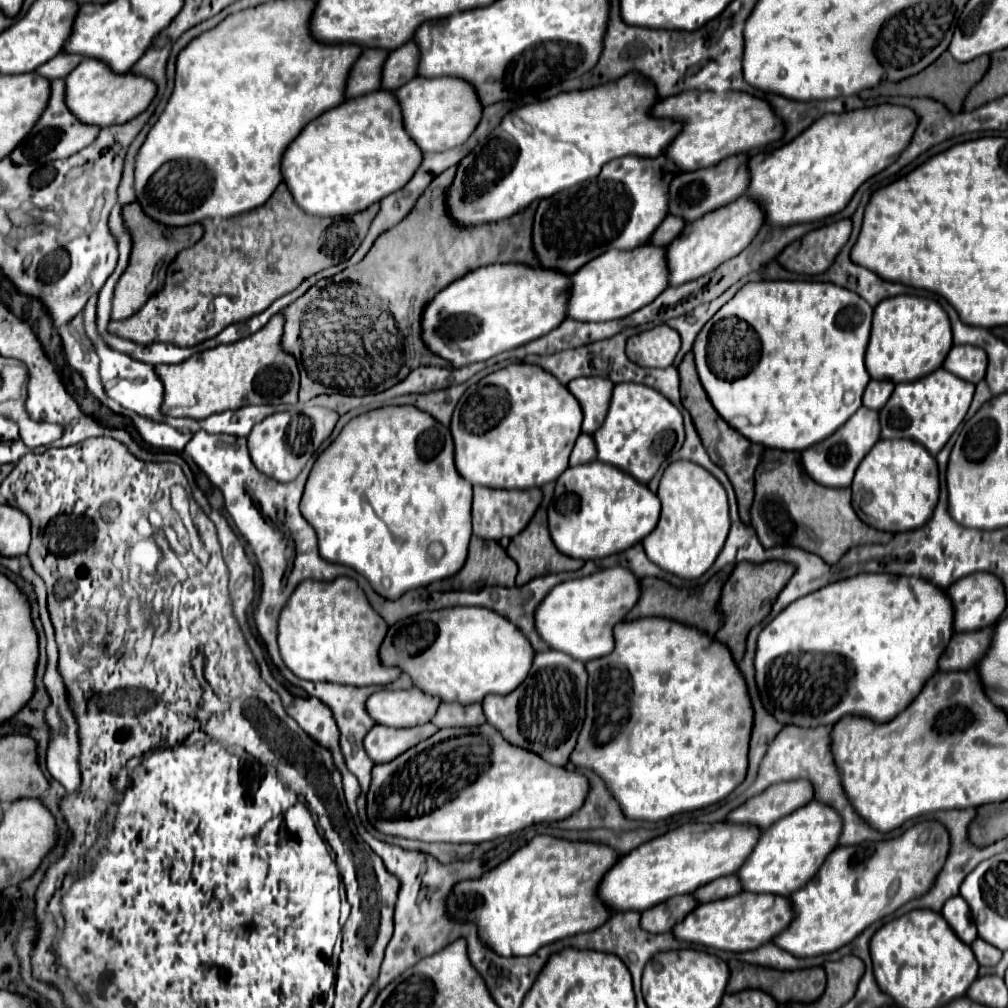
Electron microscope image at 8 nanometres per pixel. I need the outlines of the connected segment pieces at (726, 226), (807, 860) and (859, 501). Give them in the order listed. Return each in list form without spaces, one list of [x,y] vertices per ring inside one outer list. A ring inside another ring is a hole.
[[[744,197],[736,199],[732,205],[724,209],[706,213],[704,217],[700,217],[700,221],[692,221],[692,225],[686,225],[680,231],[680,235],[666,247],[668,287],[680,287],[718,269],[724,261],[744,251],[744,247],[750,245],[760,227],[762,227],[760,209],[756,209],[752,201],[744,201]]]
[[[810,801],[794,813],[782,817],[760,833],[756,847],[736,871],[742,891],[788,897],[800,889],[804,881],[812,879],[812,873],[816,873],[816,869],[824,863],[824,857],[836,849],[836,837],[840,837],[840,817],[816,801]]]
[[[880,439],[856,469],[852,483],[852,507],[874,529],[900,533],[922,527],[938,501],[938,463],[916,441]]]

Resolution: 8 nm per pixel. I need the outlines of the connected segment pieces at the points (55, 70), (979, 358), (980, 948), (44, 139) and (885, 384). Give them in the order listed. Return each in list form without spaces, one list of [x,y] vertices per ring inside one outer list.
[[[58,53],[54,59],[50,59],[48,63],[40,65],[36,69],[38,75],[42,75],[44,79],[52,81],[52,79],[62,79],[66,77],[78,63],[82,61],[82,57],[64,57],[64,53]]]
[[[974,345],[952,347],[944,361],[944,369],[948,369],[956,377],[970,381],[974,385],[984,379],[986,365],[988,365],[988,357],[984,349],[976,349]]]
[[[976,939],[970,947],[972,947],[978,963],[986,965],[986,967],[994,967],[1000,961],[1000,957],[1002,957],[1000,949],[996,949],[994,945],[990,945],[990,943],[982,941],[982,939]]]
[[[52,81],[50,83],[50,99],[48,99],[44,113],[40,115],[40,119],[36,121],[32,131],[22,139],[22,143],[10,153],[10,159],[16,165],[50,163],[56,159],[66,159],[66,157],[78,153],[80,149],[88,147],[96,139],[98,131],[100,129],[96,129],[92,125],[80,125],[80,121],[76,121],[76,117],[72,117],[72,113],[68,113],[64,109],[64,81]]]
[[[870,381],[864,391],[864,407],[868,409],[882,409],[888,397],[892,395],[894,383],[892,381]]]

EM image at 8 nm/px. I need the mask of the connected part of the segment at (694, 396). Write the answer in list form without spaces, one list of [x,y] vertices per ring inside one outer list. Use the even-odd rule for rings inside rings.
[[[688,353],[684,357],[684,361],[680,363],[678,367],[680,371],[680,393],[682,393],[682,405],[688,409],[688,413],[692,415],[692,421],[694,421],[694,427],[702,439],[702,445],[706,447],[710,459],[720,465],[720,469],[724,469],[724,473],[728,475],[728,479],[732,481],[734,485],[734,491],[736,491],[736,499],[738,499],[738,509],[740,509],[740,519],[744,525],[750,525],[750,507],[752,507],[752,501],[754,501],[754,471],[762,459],[762,453],[764,453],[764,447],[762,445],[756,445],[756,443],[750,443],[746,437],[742,437],[736,429],[732,429],[720,415],[718,411],[712,407],[704,387],[700,385],[700,379],[698,379],[698,373],[696,373],[696,367],[694,367],[694,359],[692,359],[692,353]]]

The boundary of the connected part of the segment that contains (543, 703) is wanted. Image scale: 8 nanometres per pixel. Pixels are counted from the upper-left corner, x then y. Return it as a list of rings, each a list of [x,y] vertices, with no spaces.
[[[556,651],[536,653],[528,677],[512,693],[486,695],[482,699],[486,723],[498,729],[508,743],[536,753],[550,765],[562,767],[568,763],[568,755],[576,745],[584,721],[586,679],[582,661],[572,661],[572,657]]]

